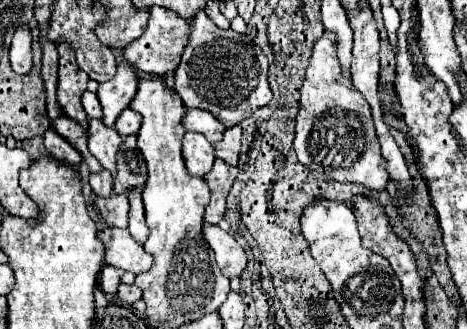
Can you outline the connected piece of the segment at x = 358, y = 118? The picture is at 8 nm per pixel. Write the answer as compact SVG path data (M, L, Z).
M324 32L320 36L320 40L316 40L300 92L302 92L302 98L300 98L300 112L296 116L296 138L294 138L296 140L294 150L298 154L298 160L304 166L308 166L336 182L354 182L354 184L366 186L370 190L382 192L388 184L388 172L384 168L380 144L374 134L370 104L364 100L364 96L360 96L360 92L356 92L356 88L352 88L350 76L344 76L344 72L340 68L340 60L336 56L336 36L332 36L332 32Z

